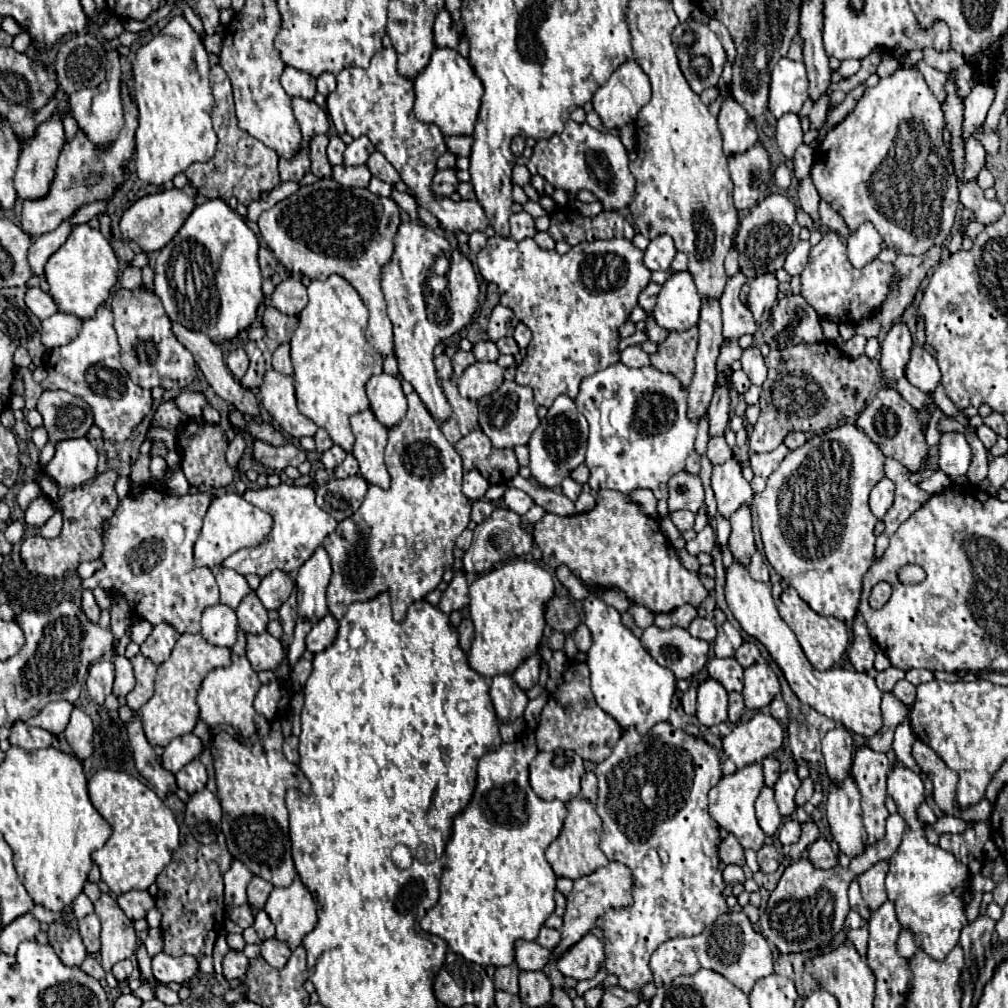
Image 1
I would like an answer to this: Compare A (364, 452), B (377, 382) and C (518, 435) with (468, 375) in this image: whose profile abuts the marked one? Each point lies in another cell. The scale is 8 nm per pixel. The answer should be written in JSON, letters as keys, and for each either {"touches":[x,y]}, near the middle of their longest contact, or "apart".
{"A":"apart","B":"apart","C":{"touches":[491,392]}}

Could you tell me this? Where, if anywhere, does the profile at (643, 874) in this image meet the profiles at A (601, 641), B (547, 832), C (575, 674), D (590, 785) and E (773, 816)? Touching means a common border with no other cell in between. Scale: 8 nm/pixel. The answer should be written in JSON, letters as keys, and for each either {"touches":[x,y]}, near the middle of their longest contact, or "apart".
{"A":{"touches":[648,731]},"B":"apart","C":{"touches":[611,750]},"D":{"touches":[597,786]},"E":"apart"}

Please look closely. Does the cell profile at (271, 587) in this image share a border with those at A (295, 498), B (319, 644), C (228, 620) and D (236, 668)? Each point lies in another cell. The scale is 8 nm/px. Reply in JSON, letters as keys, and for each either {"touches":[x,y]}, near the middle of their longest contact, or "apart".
{"A":{"touches":[280,570]},"B":"apart","C":"apart","D":"apart"}

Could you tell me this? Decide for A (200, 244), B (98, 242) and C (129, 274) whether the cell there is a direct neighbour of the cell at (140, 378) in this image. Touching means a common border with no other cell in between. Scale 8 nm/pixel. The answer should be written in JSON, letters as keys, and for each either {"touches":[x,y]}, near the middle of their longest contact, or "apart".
{"A":{"touches":[162,305]},"B":{"touches":[111,294]},"C":{"touches":[129,288]}}

